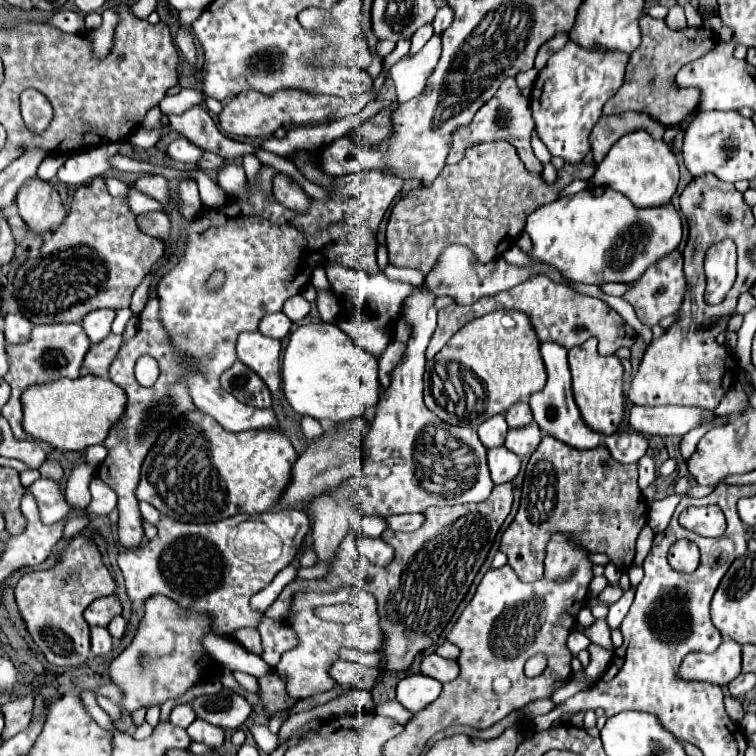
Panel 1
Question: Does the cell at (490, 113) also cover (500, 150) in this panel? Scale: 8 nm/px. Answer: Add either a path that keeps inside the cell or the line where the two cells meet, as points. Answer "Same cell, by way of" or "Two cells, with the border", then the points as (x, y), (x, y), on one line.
Two cells, with the border (462, 158), (464, 152), (470, 146), (474, 146), (474, 144), (503, 140), (510, 143), (512, 148), (517, 150), (527, 171), (533, 173)

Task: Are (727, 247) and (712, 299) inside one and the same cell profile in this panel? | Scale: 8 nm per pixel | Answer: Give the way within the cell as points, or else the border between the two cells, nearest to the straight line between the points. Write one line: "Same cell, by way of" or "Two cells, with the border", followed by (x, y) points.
Same cell, by way of (723, 254), (721, 290)

